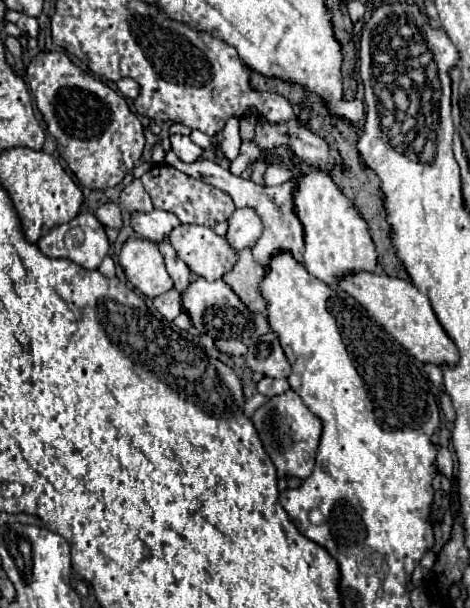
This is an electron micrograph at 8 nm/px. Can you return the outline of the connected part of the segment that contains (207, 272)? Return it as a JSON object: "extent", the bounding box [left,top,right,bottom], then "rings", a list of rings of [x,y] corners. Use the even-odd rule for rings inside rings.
{"extent":[169,225,237,281],"rings":[[[181,225],[173,229],[169,241],[177,257],[207,281],[221,279],[237,263],[237,251],[229,241],[203,225]]]}

